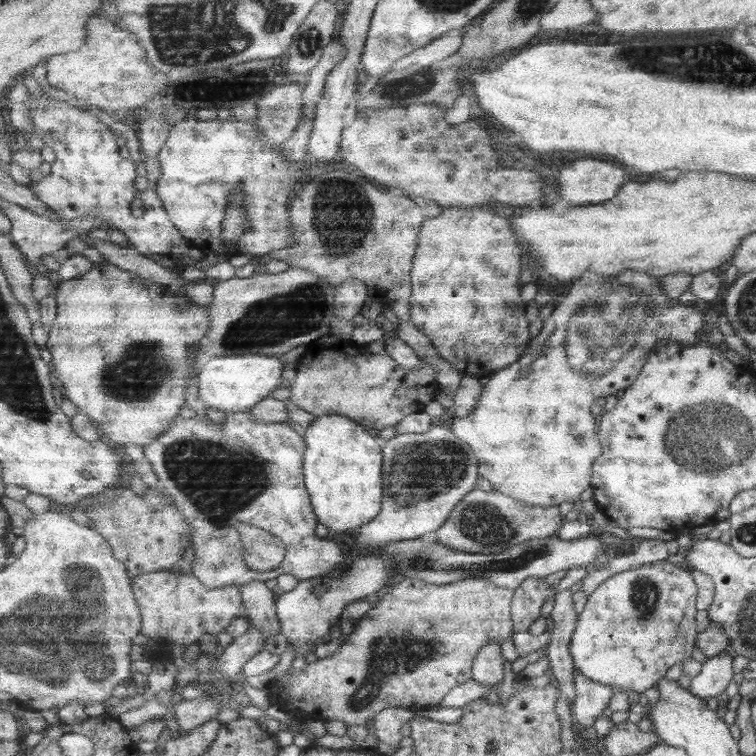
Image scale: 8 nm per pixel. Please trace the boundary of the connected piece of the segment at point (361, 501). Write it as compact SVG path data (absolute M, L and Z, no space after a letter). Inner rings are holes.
M325 414L306 428L305 437L309 444L305 456L305 475L319 523L326 525L332 533L350 534L378 518L385 502L385 451L384 442L376 432L349 416Z

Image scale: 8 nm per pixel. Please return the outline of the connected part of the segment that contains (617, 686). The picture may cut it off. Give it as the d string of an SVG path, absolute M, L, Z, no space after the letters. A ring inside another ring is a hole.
M659 561L651 564L638 566L638 569L630 569L614 574L612 578L608 578L606 582L602 582L586 600L586 604L582 612L577 616L578 620L575 623L575 630L570 641L570 656L572 656L573 671L578 671L594 682L611 686L615 691L634 691L646 692L648 688L652 688L655 684L666 676L666 672L676 663L684 662L692 657L694 652L697 631L696 615L696 600L698 597L698 588L694 584L694 578L688 574L688 570L683 569L683 565L671 564L670 562Z

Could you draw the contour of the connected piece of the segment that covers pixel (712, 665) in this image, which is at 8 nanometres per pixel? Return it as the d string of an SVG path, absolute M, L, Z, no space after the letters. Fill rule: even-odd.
M729 651L708 658L704 664L701 664L700 672L691 677L688 690L705 701L724 693L735 675L732 670L732 658L734 654Z

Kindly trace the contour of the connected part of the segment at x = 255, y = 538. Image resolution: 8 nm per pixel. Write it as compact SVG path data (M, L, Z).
M238 524L236 530L240 532L246 560L254 569L270 572L286 561L288 547L282 538L254 525Z

